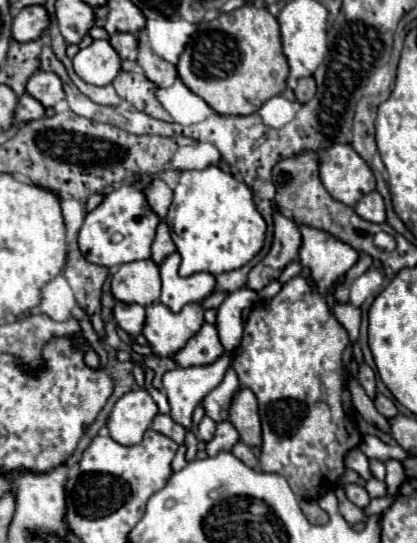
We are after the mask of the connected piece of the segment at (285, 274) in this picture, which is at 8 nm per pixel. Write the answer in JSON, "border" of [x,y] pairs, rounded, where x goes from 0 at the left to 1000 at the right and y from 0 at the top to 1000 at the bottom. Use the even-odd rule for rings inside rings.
{"border":[[[700,483],[679,497],[667,516],[676,525],[681,525],[695,514],[705,512],[712,506],[719,506],[724,497],[727,492],[717,483]]]}

